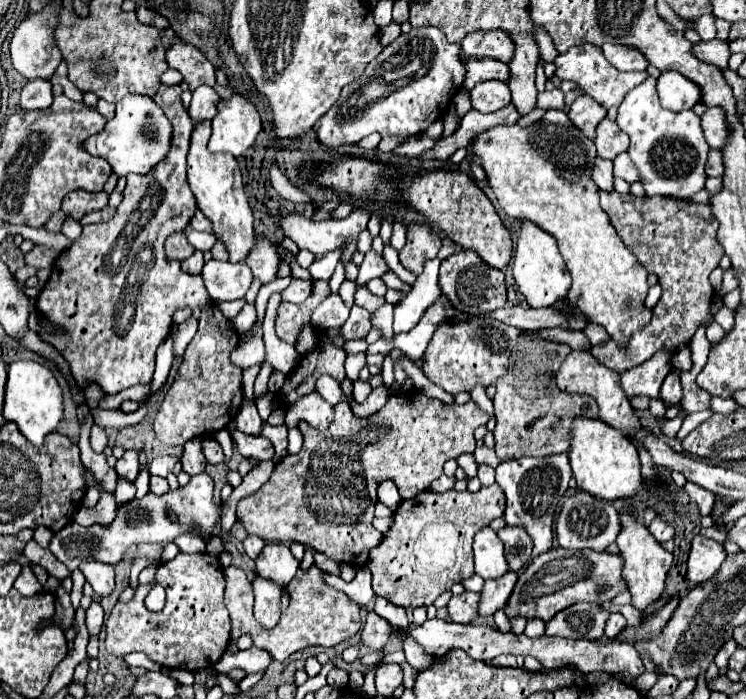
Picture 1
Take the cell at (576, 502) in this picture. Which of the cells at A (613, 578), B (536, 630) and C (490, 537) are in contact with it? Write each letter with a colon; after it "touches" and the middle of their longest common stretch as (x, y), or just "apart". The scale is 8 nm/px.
A: touches (581, 549)
B: apart
C: apart

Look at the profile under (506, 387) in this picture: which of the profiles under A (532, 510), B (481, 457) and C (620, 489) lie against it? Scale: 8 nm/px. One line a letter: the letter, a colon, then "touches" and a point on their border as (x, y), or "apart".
A: touches (534, 456)
B: touches (496, 454)
C: touches (571, 425)

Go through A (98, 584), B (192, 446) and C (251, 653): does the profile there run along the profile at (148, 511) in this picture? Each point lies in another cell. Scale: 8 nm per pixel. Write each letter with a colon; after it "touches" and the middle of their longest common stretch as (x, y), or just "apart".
A: touches (95, 561)
B: touches (198, 473)
C: apart

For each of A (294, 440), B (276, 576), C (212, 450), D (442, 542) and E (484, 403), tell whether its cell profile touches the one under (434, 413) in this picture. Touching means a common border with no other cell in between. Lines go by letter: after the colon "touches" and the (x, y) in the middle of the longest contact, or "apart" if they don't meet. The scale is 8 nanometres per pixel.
A: touches (302, 444)
B: touches (278, 542)
C: apart
D: touches (372, 548)
E: touches (480, 408)

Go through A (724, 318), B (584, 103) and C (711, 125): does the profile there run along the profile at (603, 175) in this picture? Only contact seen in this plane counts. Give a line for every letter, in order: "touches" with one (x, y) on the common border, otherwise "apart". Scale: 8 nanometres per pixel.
A: apart
B: apart
C: apart

